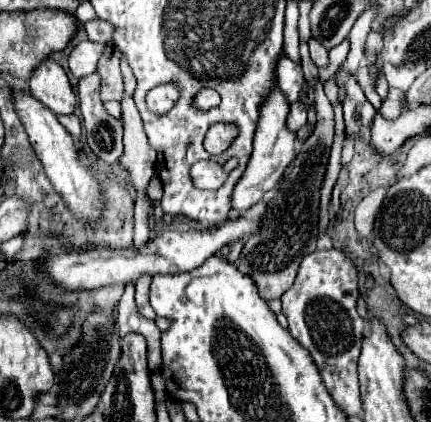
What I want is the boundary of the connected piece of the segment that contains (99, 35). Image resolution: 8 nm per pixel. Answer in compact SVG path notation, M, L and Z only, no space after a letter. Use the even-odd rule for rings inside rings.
M93 19L83 23L83 29L87 31L90 41L97 43L109 43L113 39L113 25L103 21L103 19Z

